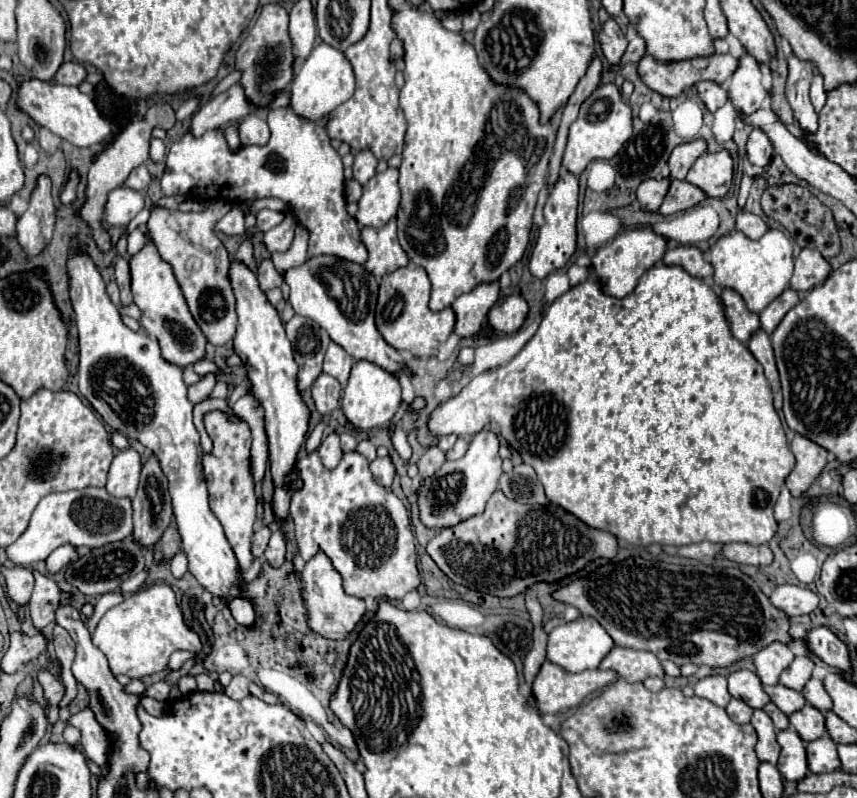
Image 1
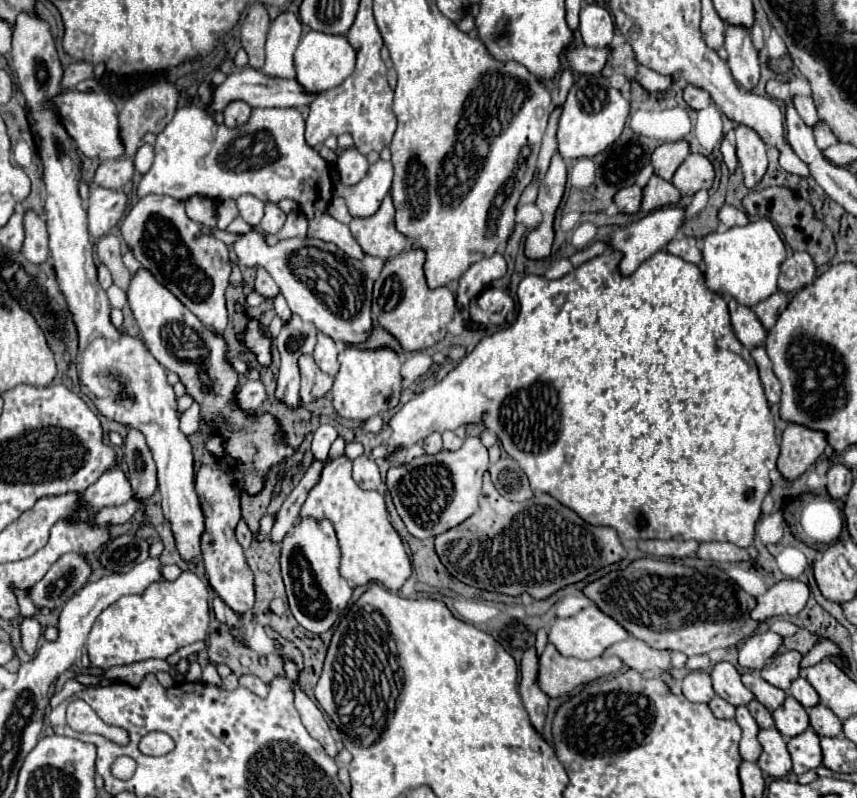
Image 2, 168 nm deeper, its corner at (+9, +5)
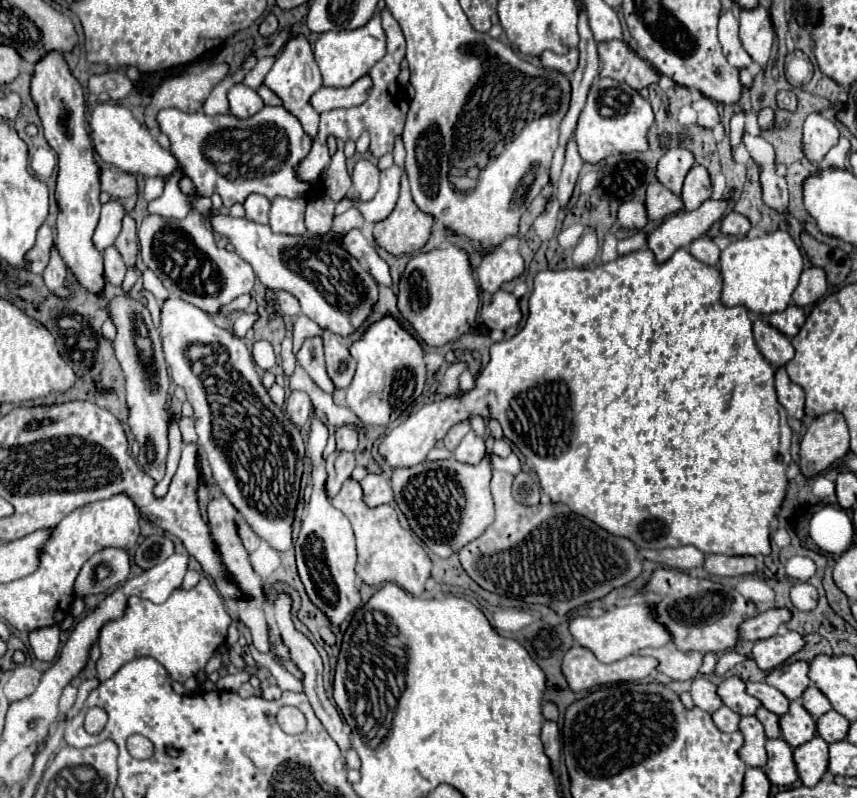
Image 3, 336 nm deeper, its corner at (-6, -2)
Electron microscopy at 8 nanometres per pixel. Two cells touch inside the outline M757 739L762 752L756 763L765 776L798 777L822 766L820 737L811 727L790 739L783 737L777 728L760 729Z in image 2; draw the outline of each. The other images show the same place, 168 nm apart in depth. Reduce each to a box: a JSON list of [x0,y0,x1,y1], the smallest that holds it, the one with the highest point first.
[[756,728,792,779],[786,727,822,777]]

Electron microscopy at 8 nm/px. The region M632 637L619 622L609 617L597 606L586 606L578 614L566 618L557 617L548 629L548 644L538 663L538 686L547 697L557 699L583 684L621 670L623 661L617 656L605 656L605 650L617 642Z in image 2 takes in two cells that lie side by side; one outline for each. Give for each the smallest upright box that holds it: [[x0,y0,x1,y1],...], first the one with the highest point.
[[548,606,632,660],[538,643,623,699]]

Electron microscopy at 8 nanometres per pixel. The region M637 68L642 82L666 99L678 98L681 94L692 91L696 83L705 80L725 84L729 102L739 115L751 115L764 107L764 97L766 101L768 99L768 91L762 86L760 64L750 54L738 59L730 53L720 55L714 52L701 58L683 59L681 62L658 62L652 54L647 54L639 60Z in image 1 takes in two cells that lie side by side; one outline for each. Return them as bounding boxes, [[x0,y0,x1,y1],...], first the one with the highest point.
[[637,53,739,98],[725,54,768,115]]

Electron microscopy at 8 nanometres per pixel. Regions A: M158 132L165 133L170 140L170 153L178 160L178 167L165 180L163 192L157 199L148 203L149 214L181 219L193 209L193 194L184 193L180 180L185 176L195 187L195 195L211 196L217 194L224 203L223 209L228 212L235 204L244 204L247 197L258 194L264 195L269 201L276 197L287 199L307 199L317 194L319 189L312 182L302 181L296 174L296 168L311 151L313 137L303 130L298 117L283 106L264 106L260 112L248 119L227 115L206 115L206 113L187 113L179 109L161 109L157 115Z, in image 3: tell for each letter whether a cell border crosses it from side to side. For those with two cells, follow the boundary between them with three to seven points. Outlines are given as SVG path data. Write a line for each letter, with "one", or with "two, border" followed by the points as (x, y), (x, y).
A: one

